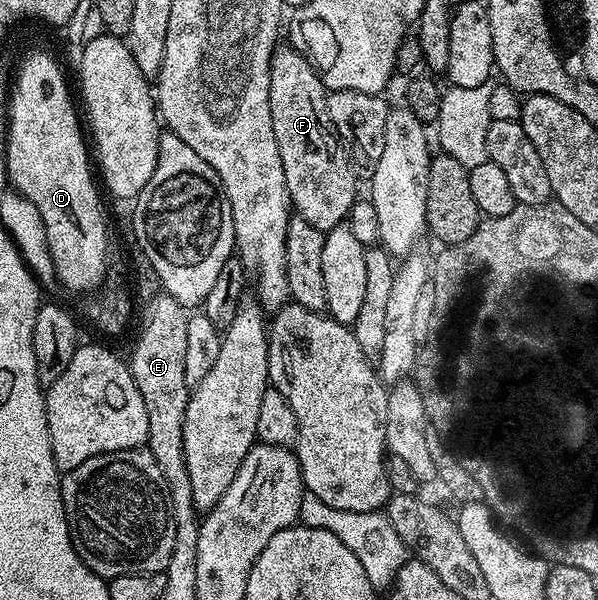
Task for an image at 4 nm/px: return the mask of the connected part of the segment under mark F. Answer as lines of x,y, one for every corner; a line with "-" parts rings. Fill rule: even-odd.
290,44
276,45
269,64
269,112
273,116
273,136
277,136
281,168
285,168
285,184
291,197
291,208
301,220
305,220
305,224
313,224
313,228
324,232
344,225
357,197
355,174
351,171
352,159
335,135
329,120
328,93
327,87
321,84
317,72
300,50
295,50

